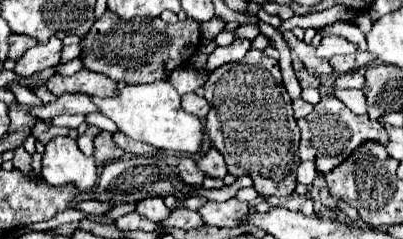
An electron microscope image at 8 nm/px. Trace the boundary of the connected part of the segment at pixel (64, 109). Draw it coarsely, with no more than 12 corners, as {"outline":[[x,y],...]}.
{"outline":[[67,93],[43,107],[25,107],[43,121],[87,115],[99,107],[91,95]]}

